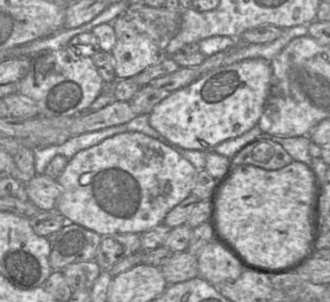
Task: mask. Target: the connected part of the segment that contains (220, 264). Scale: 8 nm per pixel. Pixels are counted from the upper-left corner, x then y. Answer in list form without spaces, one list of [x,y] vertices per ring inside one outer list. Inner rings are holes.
[[[215,241],[207,243],[198,255],[199,276],[213,285],[236,280],[245,270]]]

